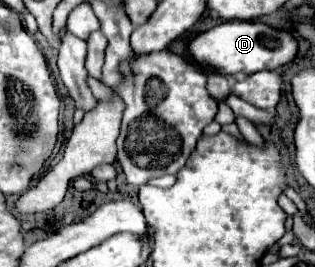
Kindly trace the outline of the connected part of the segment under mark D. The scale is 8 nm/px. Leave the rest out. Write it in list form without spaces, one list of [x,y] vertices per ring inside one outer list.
[[[226,21],[220,23],[200,35],[196,35],[186,51],[194,59],[194,63],[202,65],[204,69],[216,71],[220,75],[250,75],[264,69],[276,69],[294,59],[298,49],[296,39],[282,29],[268,27],[264,23],[252,21]]]

